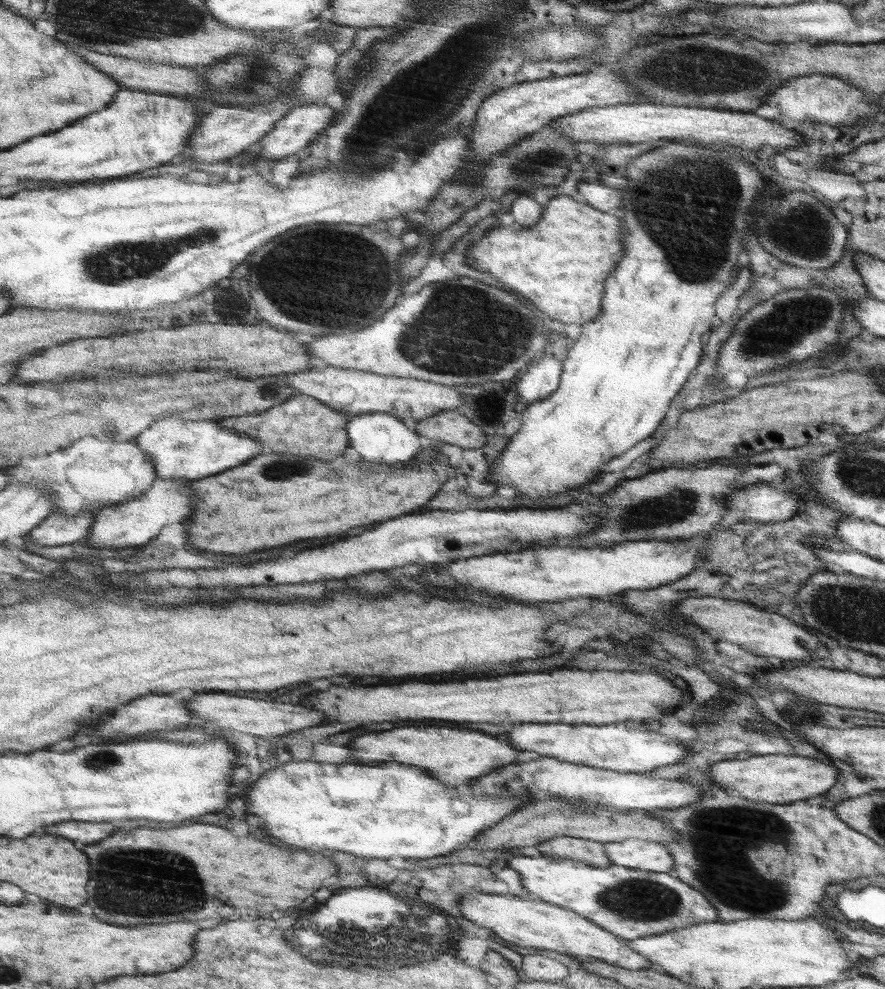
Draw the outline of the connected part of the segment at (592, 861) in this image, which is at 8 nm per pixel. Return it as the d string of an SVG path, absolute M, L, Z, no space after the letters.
M570 836L552 837L544 844L538 846L538 850L546 856L556 856L560 859L574 859L589 865L606 868L612 865L612 860L608 859L605 843L575 838Z

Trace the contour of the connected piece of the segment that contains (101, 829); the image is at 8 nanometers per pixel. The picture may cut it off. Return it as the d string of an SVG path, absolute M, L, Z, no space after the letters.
M64 822L64 824L56 824L48 828L50 834L60 834L60 836L68 836L72 840L82 840L86 844L94 844L100 840L106 840L108 836L112 836L116 832L116 826L112 822L102 822L102 824L94 824L94 822Z

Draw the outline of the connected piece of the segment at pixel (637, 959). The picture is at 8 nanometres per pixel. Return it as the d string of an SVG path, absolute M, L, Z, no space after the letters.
M480 894L476 900L466 900L461 905L463 918L477 927L486 927L508 942L518 946L534 946L548 948L562 954L572 954L572 957L588 960L604 960L610 965L618 965L628 970L653 968L653 963L643 954L639 954L625 944L625 939L614 935L612 931L601 928L595 922L573 912L550 904L548 902L520 896L504 896L504 894Z

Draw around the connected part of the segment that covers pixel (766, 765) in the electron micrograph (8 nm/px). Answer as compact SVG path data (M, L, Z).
M767 754L751 755L748 760L722 760L712 764L710 777L724 789L738 790L748 800L786 804L824 795L834 786L838 769L809 755Z

